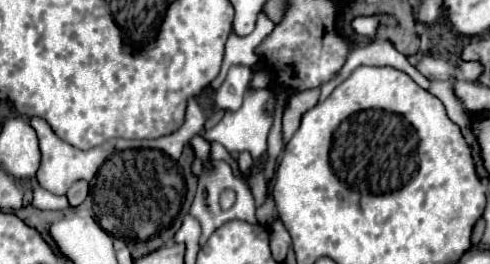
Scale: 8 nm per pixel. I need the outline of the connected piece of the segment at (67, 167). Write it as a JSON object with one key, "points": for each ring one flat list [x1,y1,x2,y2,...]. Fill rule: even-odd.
{"points":[[33,117,31,119,31,127,37,131,39,135,39,145,41,145,41,153,43,153,43,161,41,161,41,167,37,171,37,181,43,189,55,193,55,195,65,195,67,189,71,187,71,183,79,181,79,179,85,179,85,181,91,181,95,177,95,173,99,171,101,163,105,161,107,153,101,149,101,147,95,147,95,149,89,149,89,151,81,151,65,141,61,141,53,129,49,127,49,123,41,117]]}

